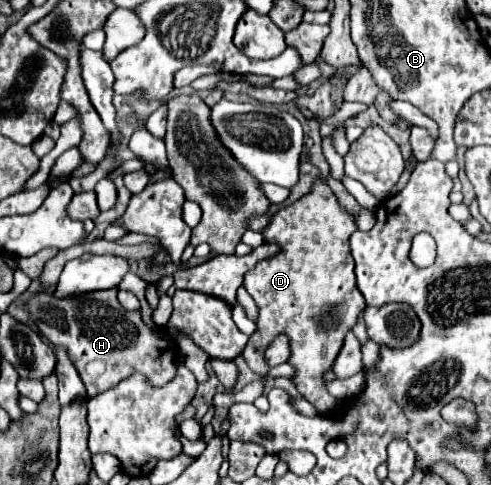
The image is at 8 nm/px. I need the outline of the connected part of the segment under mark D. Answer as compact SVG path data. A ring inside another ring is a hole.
M315 180L315 186L307 196L271 218L263 236L267 242L279 244L281 252L259 262L243 282L245 290L259 306L259 330L249 338L243 350L249 368L261 378L267 376L269 366L265 348L271 344L273 336L289 336L291 356L287 362L295 368L291 382L321 414L333 414L333 408L341 410L343 406L327 392L323 374L331 370L345 334L355 326L357 316L367 306L355 284L355 264L349 252L349 236L355 230L355 218L341 208L333 190L323 180Z

